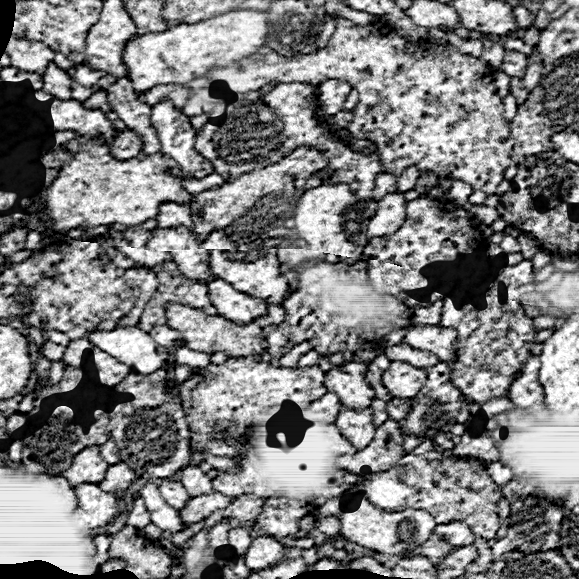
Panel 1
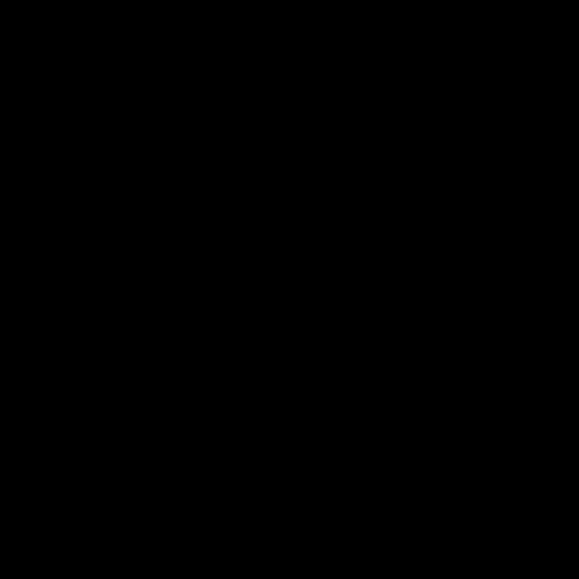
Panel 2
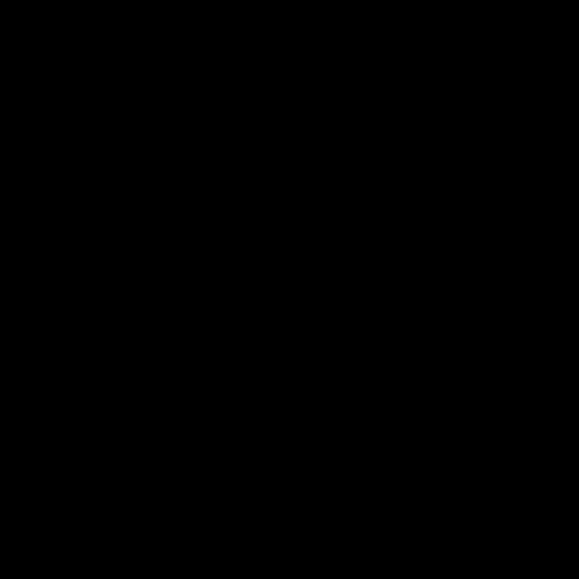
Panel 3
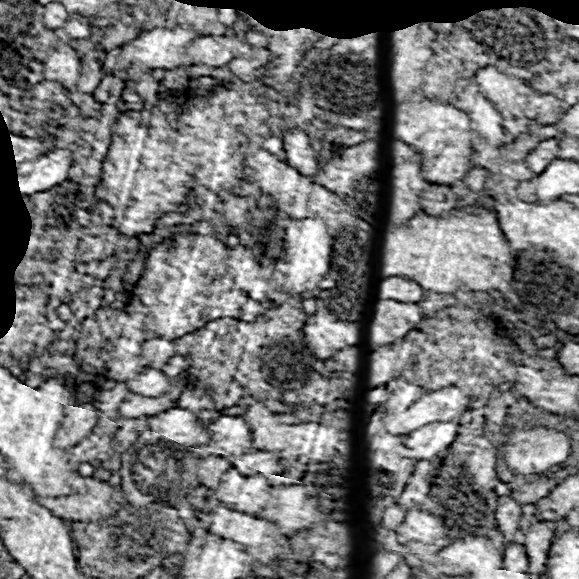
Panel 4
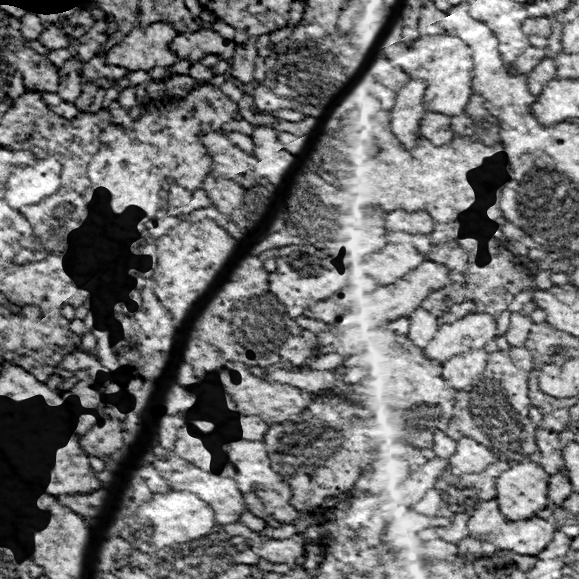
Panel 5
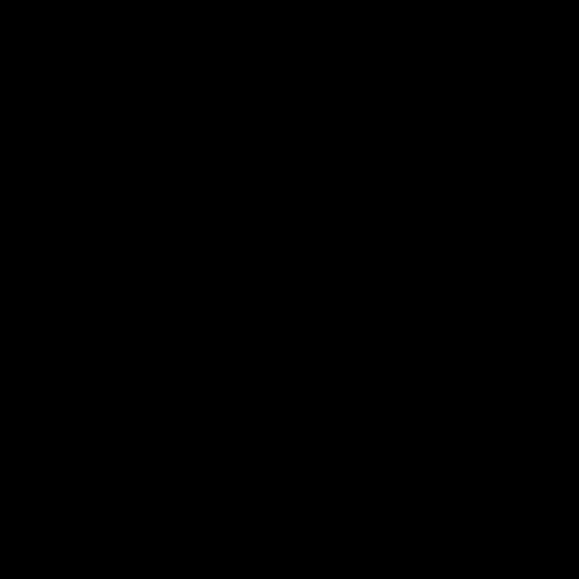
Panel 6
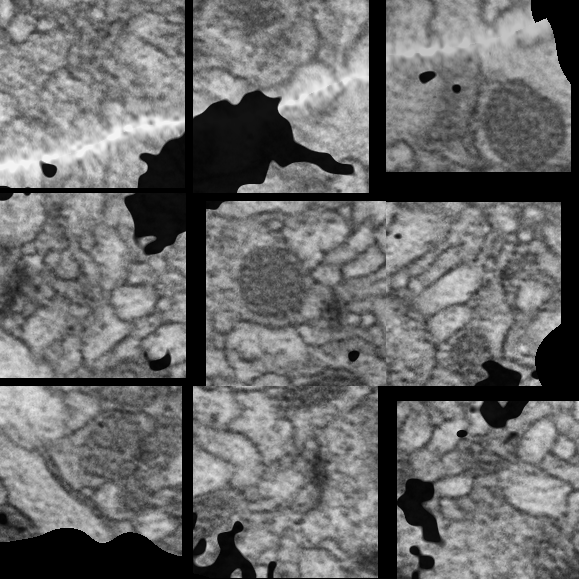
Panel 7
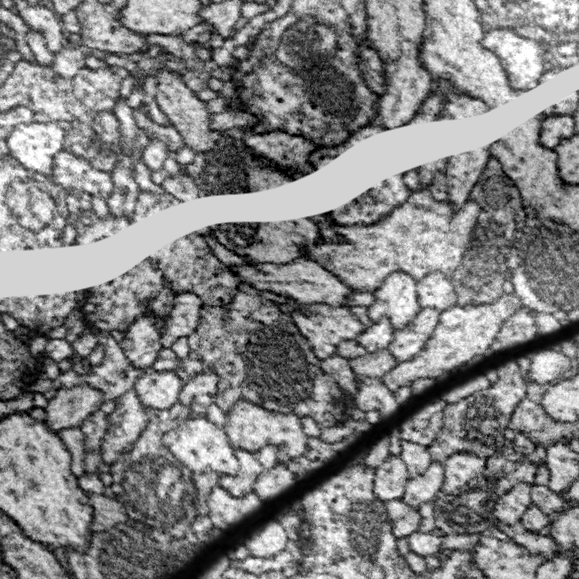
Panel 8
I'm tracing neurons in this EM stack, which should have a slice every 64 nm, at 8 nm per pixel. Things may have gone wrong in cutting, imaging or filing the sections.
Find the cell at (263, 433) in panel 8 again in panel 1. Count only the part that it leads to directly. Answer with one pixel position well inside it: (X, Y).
(224, 400)

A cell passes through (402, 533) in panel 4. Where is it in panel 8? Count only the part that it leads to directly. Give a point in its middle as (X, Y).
(461, 468)

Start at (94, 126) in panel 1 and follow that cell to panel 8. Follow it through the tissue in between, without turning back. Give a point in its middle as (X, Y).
(578, 158)

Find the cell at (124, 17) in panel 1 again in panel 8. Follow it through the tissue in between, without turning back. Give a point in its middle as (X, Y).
(523, 60)

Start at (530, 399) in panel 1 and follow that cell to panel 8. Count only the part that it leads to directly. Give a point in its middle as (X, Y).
(70, 409)

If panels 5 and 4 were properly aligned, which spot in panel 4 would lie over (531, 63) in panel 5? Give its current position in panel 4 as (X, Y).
(537, 140)

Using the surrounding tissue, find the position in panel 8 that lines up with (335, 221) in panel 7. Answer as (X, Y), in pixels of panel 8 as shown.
(349, 318)

